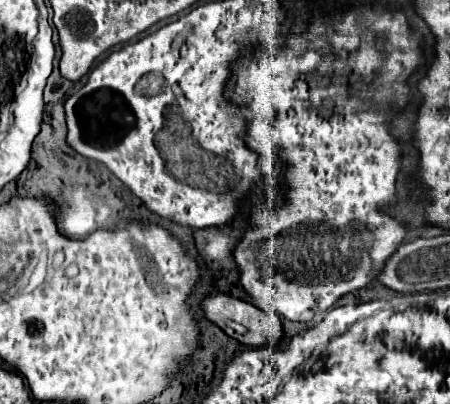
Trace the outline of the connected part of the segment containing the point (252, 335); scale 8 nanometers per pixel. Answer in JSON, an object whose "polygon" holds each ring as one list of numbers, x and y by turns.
{"polygon":[[220,292,208,296,202,306,204,306,206,318,210,318,230,338,236,338,244,346,252,346,252,348,260,348,260,346,268,346,268,344,278,346,284,338,284,328,282,328,282,322,280,322,276,312,262,312,260,308,256,308,248,302,242,302,238,298,232,298,232,296,220,294]]}

